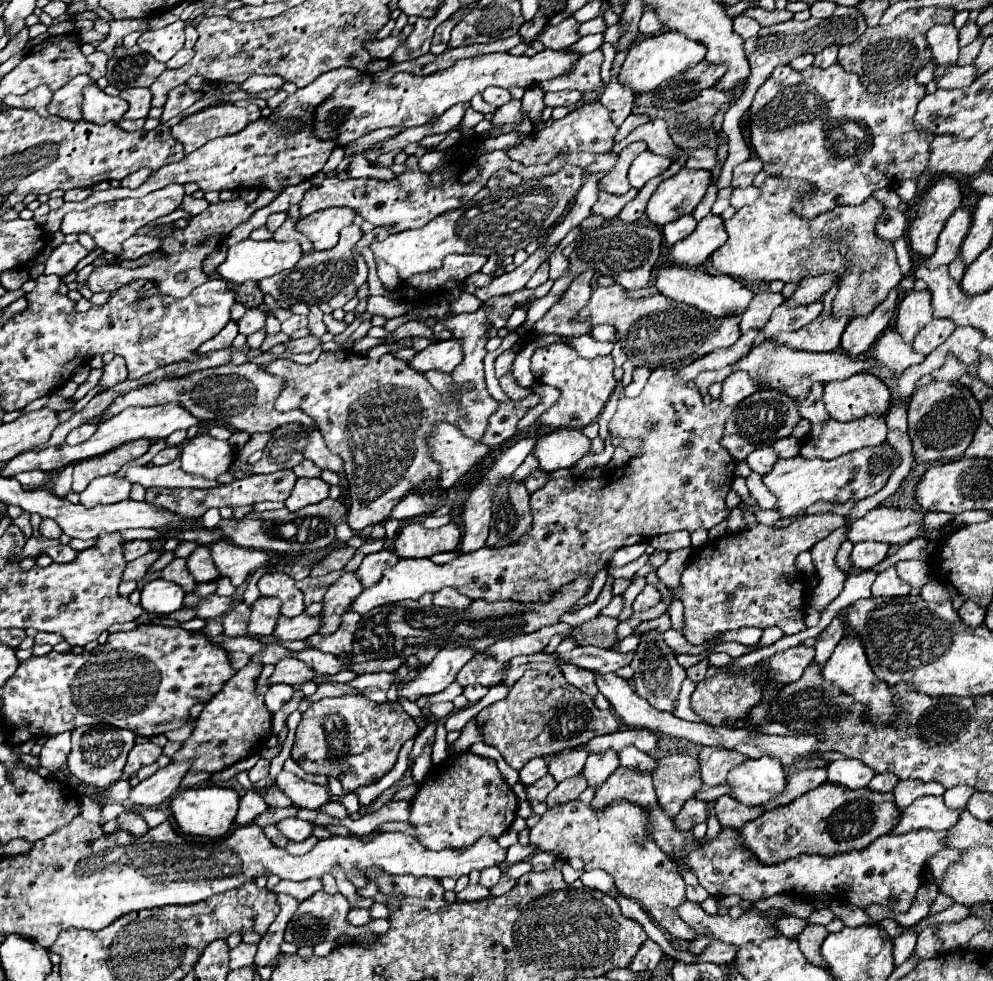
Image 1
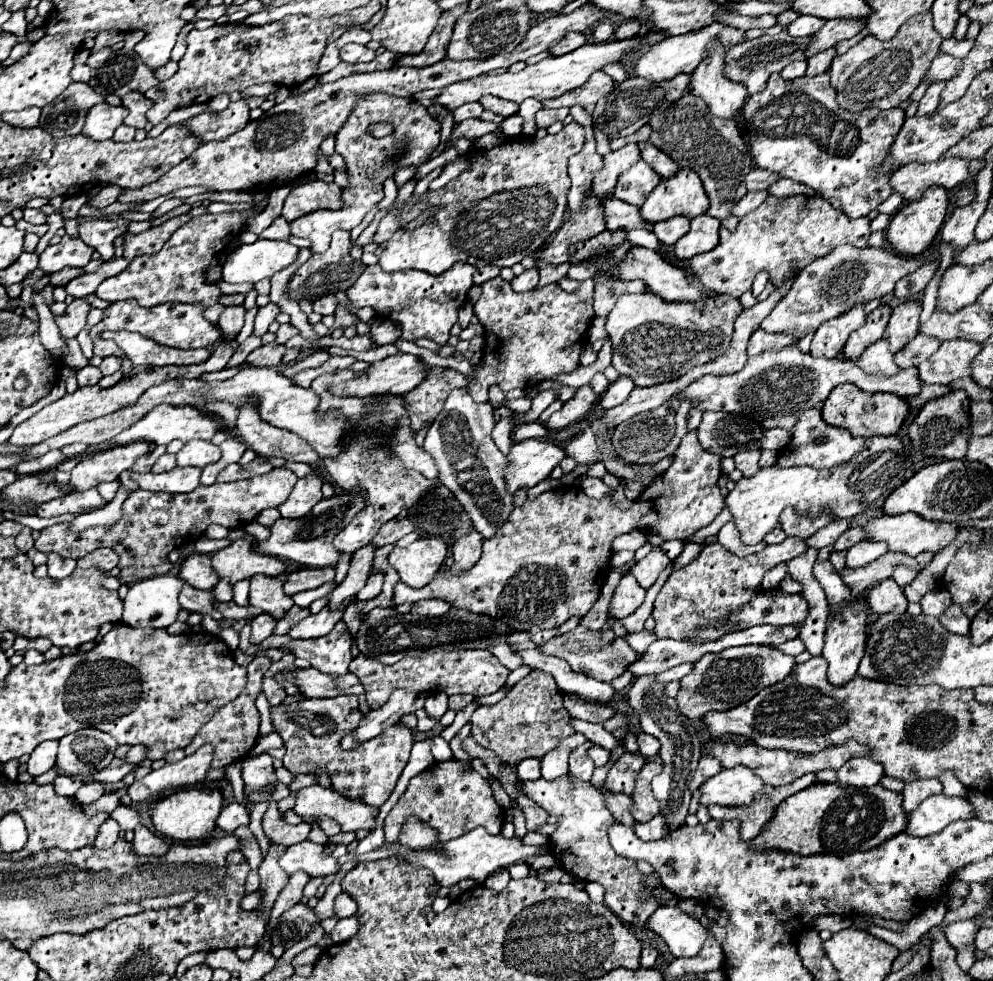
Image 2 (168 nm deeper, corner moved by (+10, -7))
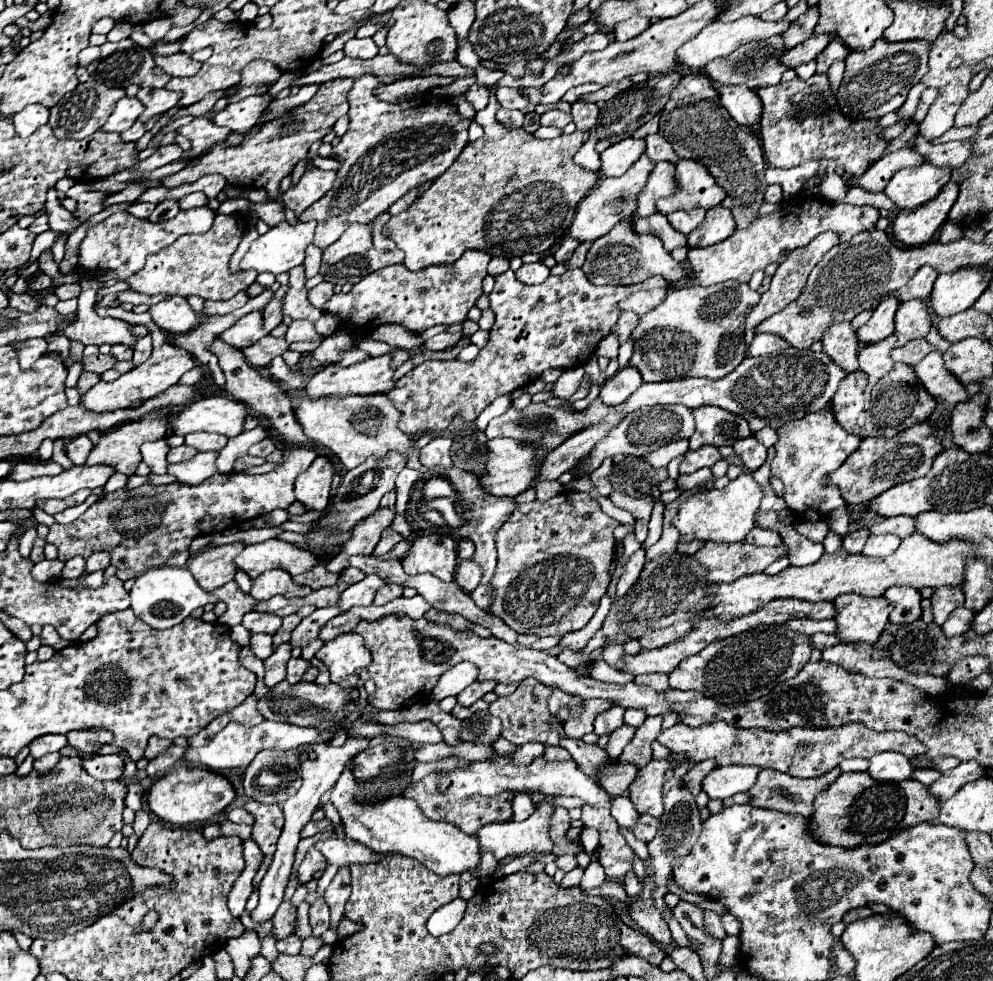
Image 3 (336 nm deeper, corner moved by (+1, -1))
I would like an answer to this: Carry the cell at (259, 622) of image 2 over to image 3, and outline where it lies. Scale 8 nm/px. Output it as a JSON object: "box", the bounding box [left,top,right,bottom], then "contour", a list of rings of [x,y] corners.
{"box":[243,612,281,634],"contour":[[[247,612],[243,616],[243,626],[251,632],[261,634],[275,634],[281,628],[281,618],[275,614],[259,614],[259,612]]]}

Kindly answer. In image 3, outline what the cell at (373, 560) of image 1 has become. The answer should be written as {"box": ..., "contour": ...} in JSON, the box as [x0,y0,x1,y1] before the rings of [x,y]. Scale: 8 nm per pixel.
{"box":[373,584,403,606],"contour":[[[383,584],[383,586],[375,592],[375,600],[373,600],[373,604],[377,604],[377,606],[387,604],[387,602],[399,598],[401,592],[403,592],[403,586],[399,586],[399,584]]]}

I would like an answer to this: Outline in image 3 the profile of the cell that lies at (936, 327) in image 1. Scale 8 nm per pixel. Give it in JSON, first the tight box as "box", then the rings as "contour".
{"box":[891,338,937,366],"contour":[[[919,338],[919,340],[913,340],[909,342],[907,346],[901,346],[901,348],[895,348],[891,352],[891,358],[895,362],[903,362],[907,366],[915,366],[917,362],[921,362],[925,358],[925,354],[937,350],[933,344],[929,344],[925,338]]]}

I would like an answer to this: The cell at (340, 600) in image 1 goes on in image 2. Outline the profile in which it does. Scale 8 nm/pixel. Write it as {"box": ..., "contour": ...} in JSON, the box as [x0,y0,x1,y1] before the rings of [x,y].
{"box":[328,544,376,610],"contour":[[[370,544],[370,546],[364,546],[364,548],[360,548],[358,552],[352,554],[350,570],[348,570],[346,580],[344,580],[342,584],[338,584],[338,586],[330,592],[330,602],[328,602],[328,606],[330,606],[332,610],[340,608],[340,604],[342,604],[348,596],[356,594],[356,592],[366,584],[366,580],[368,580],[368,576],[370,576],[368,572],[370,572],[372,562],[374,562],[374,552],[376,552],[376,546]]]}

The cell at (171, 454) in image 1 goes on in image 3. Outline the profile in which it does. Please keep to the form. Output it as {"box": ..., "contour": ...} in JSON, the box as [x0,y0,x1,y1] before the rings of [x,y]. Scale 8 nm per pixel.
{"box":[167,446,197,464],"contour":[[[179,446],[179,448],[171,448],[169,454],[167,454],[167,462],[169,464],[177,464],[177,462],[185,462],[185,460],[191,460],[193,456],[197,454],[195,448],[189,448],[189,446]]]}

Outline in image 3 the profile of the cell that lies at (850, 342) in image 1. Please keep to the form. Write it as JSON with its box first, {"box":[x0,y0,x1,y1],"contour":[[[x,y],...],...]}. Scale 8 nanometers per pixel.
{"box":[857,296,899,344],"contour":[[[887,296],[873,312],[871,320],[857,330],[857,336],[863,344],[875,344],[893,334],[893,318],[899,308],[899,300],[895,296]]]}

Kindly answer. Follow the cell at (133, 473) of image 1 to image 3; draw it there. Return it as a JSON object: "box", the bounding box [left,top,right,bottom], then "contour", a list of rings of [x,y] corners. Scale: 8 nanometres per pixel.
{"box":[167,452,217,486],"contour":[[[199,452],[195,458],[179,464],[169,464],[167,474],[175,476],[177,482],[187,484],[187,486],[197,486],[199,482],[211,478],[217,468],[215,468],[215,452]]]}

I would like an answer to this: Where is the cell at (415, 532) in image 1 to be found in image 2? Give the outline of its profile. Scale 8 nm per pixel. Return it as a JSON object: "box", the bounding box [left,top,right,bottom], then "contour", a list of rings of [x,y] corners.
{"box":[388,538,446,588],"contour":[[[418,538],[406,548],[394,548],[388,556],[390,566],[400,574],[402,582],[412,588],[430,584],[446,558],[446,544],[440,538]]]}

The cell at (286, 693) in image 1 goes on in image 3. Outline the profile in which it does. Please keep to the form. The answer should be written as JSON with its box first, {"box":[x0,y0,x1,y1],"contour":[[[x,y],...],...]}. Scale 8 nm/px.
{"box":[285,658,309,686],"contour":[[[291,658],[291,660],[287,662],[287,676],[285,676],[285,680],[287,680],[291,686],[297,684],[297,682],[301,682],[303,672],[307,670],[307,666],[309,666],[307,660],[303,660],[303,658]]]}

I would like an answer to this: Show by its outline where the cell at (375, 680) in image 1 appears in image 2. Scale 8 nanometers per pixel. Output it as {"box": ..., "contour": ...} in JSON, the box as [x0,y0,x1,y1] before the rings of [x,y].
{"box":[294,668,364,698],"contour":[[[302,668],[302,670],[294,670],[294,678],[296,678],[294,684],[302,690],[306,698],[334,698],[340,694],[354,694],[354,696],[364,694],[360,680],[350,672],[340,678],[332,678],[318,672],[316,668]]]}

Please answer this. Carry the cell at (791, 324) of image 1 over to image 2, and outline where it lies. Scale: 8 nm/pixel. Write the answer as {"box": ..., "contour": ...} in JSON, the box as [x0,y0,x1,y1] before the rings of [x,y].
{"box":[748,328,794,356],"contour":[[[760,328],[750,336],[750,342],[748,342],[748,356],[758,356],[766,350],[782,350],[790,344],[794,344],[794,336],[788,336],[788,334],[768,334],[768,332],[762,332]]]}

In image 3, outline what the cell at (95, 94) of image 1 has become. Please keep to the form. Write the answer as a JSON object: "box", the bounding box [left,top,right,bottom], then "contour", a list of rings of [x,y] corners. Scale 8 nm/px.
{"box":[101,98,143,134],"contour":[[[121,98],[113,110],[113,114],[107,118],[105,126],[101,128],[103,132],[115,132],[121,134],[133,126],[133,122],[139,118],[143,112],[143,104],[137,98]]]}

